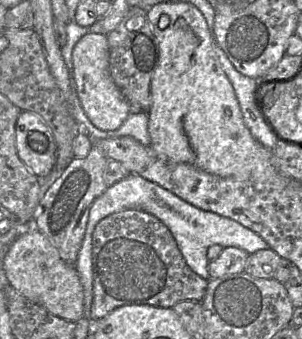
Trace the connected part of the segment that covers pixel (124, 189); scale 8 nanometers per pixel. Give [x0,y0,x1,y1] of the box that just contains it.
[75,174,270,317]

